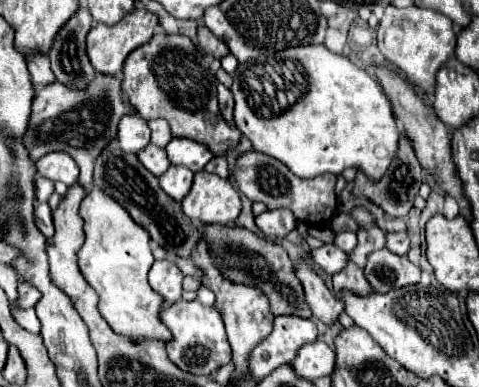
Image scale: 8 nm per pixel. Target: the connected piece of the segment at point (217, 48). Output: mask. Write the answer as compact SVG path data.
M204 25L198 27L198 43L200 43L200 47L202 47L206 53L210 53L214 59L222 59L222 57L226 57L226 55L230 53L228 45L226 45L222 39L214 37L212 31L210 31L208 27L204 27Z

